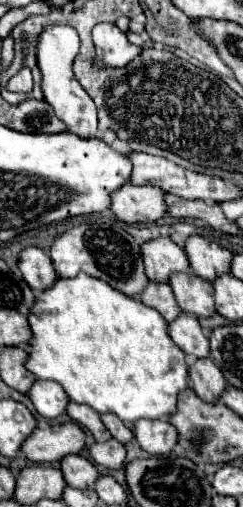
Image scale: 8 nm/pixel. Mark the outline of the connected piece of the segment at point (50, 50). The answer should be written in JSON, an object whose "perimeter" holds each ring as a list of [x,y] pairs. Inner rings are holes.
{"perimeter":[[[50,26],[44,28],[38,40],[38,66],[42,70],[42,92],[44,100],[54,108],[54,114],[66,124],[66,130],[80,138],[98,136],[98,116],[94,100],[82,90],[78,80],[72,74],[72,62],[78,54],[80,40],[74,28],[70,26]]]}

